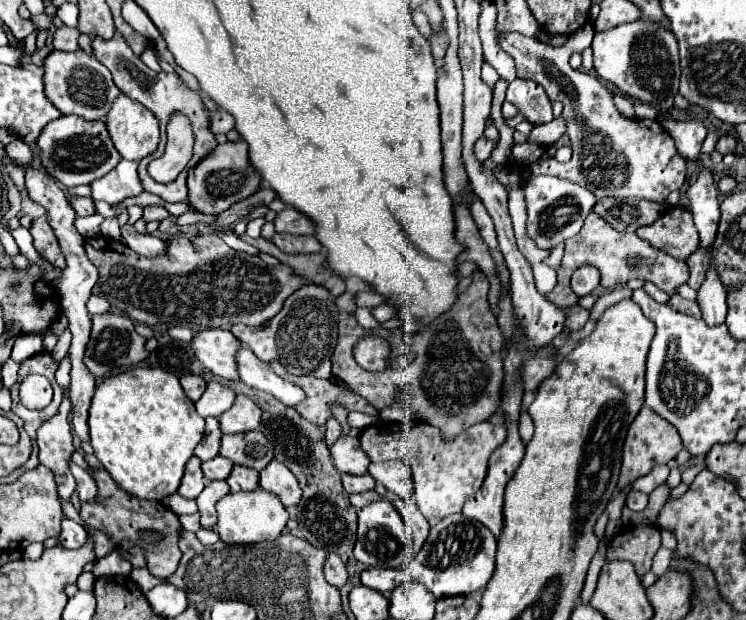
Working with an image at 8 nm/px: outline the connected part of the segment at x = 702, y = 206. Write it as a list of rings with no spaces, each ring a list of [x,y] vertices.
[[[700,168],[696,184],[688,188],[690,208],[694,214],[694,224],[700,234],[700,246],[710,248],[716,240],[718,222],[720,222],[720,206],[718,206],[718,190],[712,182],[712,174],[706,168]]]

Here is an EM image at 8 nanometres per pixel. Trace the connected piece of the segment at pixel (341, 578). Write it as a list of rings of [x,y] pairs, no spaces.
[[[330,554],[330,556],[328,556],[328,560],[326,560],[326,564],[324,564],[324,576],[326,576],[326,580],[328,580],[332,586],[336,586],[336,588],[340,588],[340,586],[346,584],[346,580],[348,580],[346,566],[344,566],[344,562],[340,560],[338,554]]]

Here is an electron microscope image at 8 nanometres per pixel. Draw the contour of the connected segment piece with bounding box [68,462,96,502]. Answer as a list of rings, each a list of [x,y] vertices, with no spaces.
[[[68,462],[68,466],[70,466],[72,476],[76,478],[76,484],[78,484],[76,492],[78,492],[80,500],[82,502],[88,502],[90,498],[96,498],[96,482],[92,482],[92,476],[84,468],[76,466],[74,462]]]

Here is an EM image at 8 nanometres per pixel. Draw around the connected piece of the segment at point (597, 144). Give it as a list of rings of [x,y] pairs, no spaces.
[[[584,24],[576,34],[568,36],[564,46],[550,46],[534,38],[524,38],[522,34],[502,34],[500,46],[506,54],[516,60],[518,78],[528,78],[538,82],[548,98],[560,100],[564,104],[562,116],[568,122],[568,136],[572,140],[572,158],[566,164],[554,158],[538,160],[526,166],[528,176],[550,174],[556,178],[566,178],[588,188],[596,198],[644,198],[664,204],[668,194],[680,190],[686,180],[686,160],[678,154],[672,136],[656,120],[624,118],[614,102],[612,92],[592,74],[574,70],[568,60],[574,52],[582,52],[592,44],[594,28]]]

